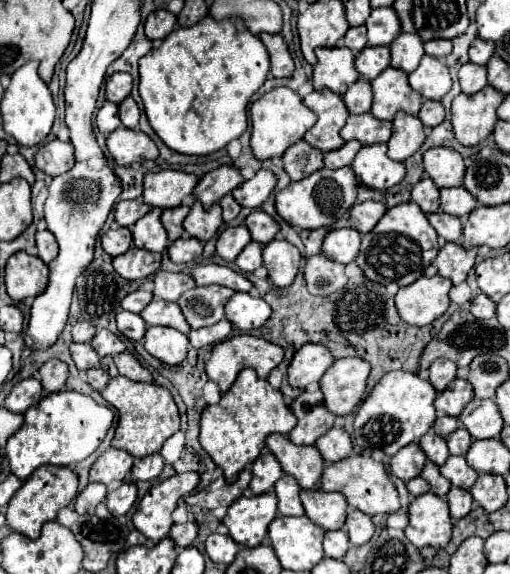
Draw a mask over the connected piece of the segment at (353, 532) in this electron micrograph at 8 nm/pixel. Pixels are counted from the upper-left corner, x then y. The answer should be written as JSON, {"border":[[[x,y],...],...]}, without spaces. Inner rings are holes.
{"border":[[[352,510],[346,518],[346,532],[348,532],[350,542],[354,546],[362,546],[372,538],[370,534],[374,534],[374,524],[372,524],[368,514],[364,514],[360,510]]]}

